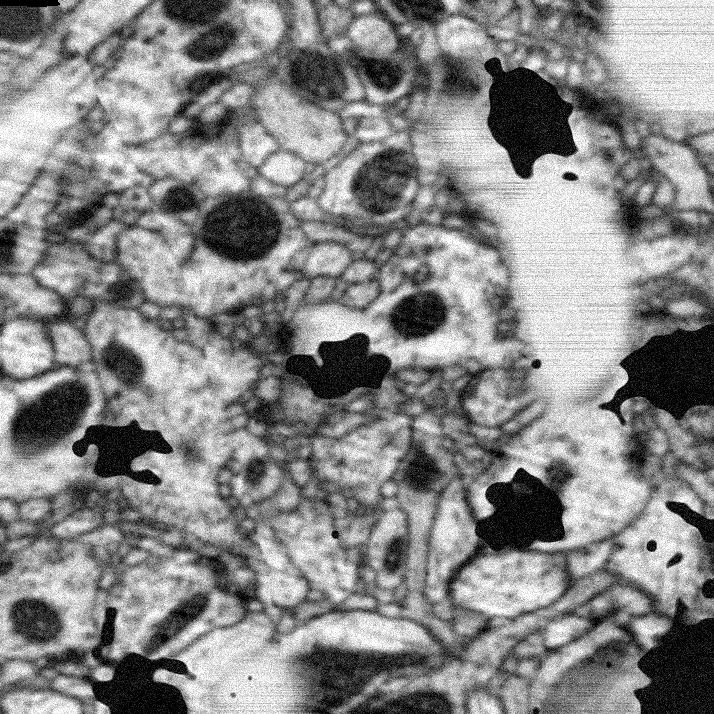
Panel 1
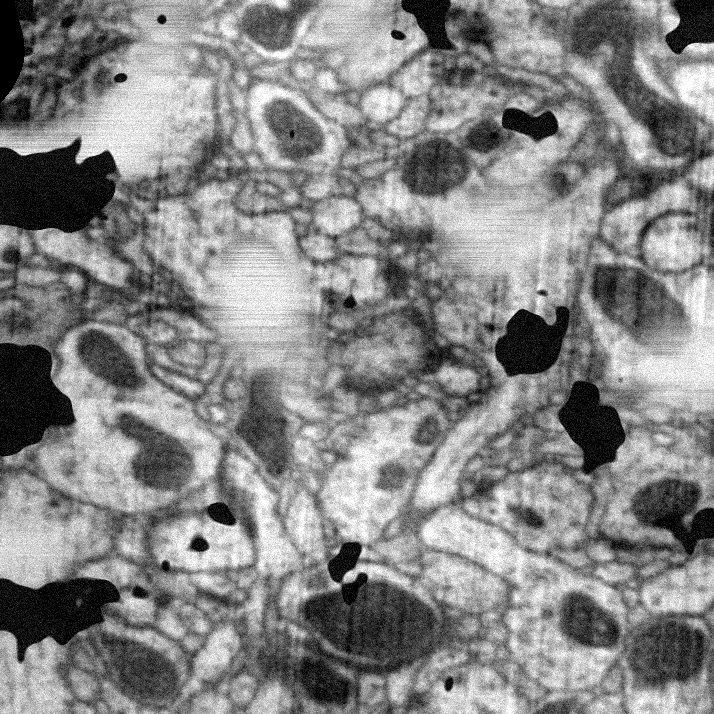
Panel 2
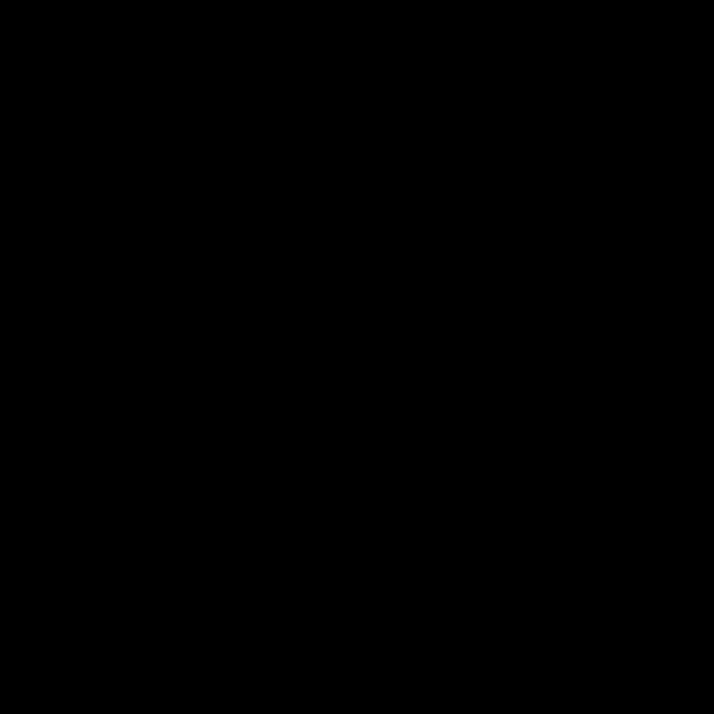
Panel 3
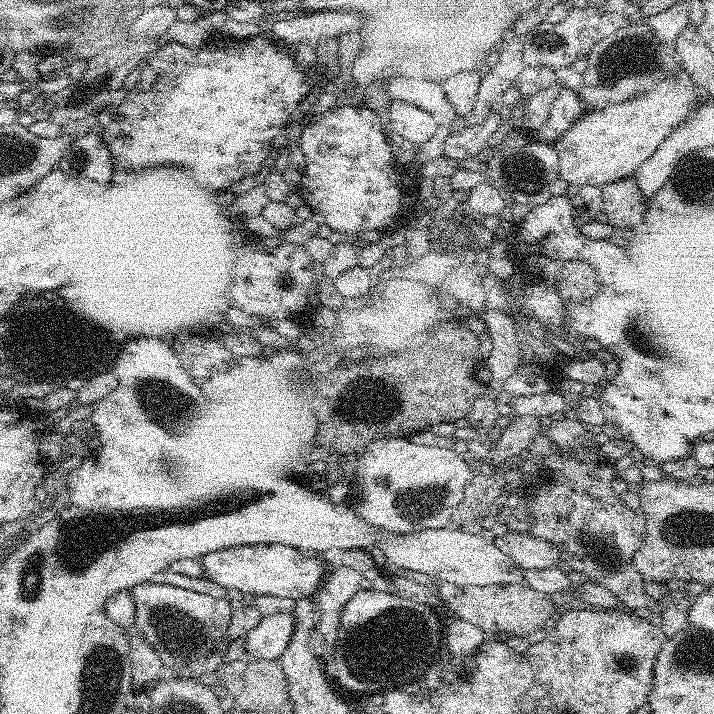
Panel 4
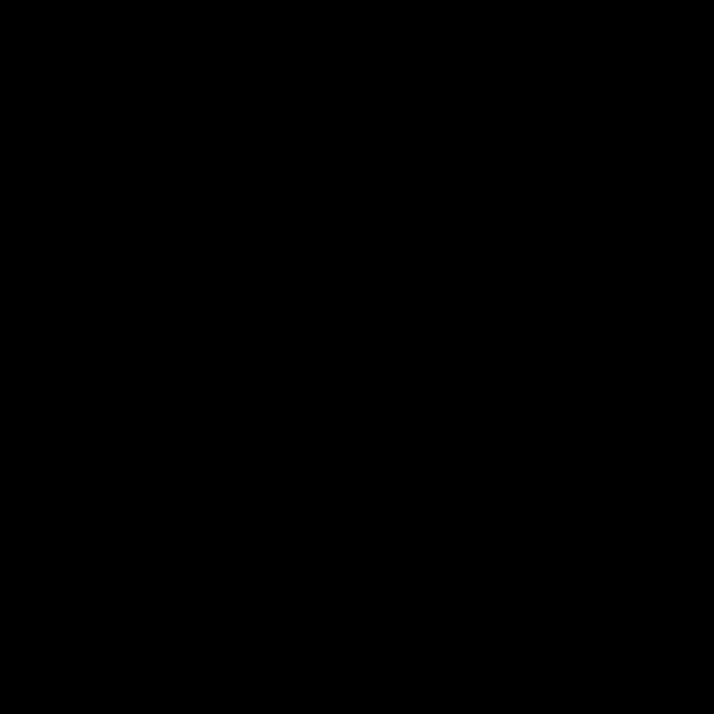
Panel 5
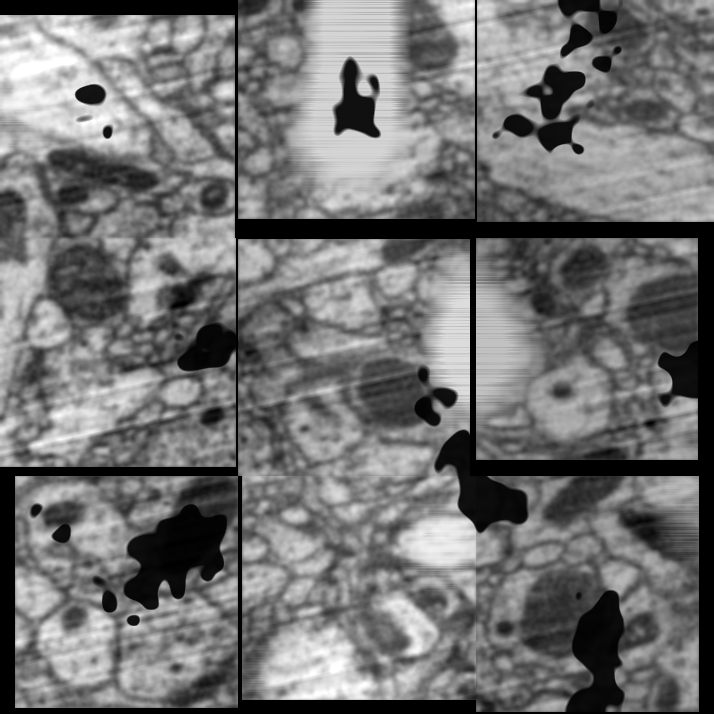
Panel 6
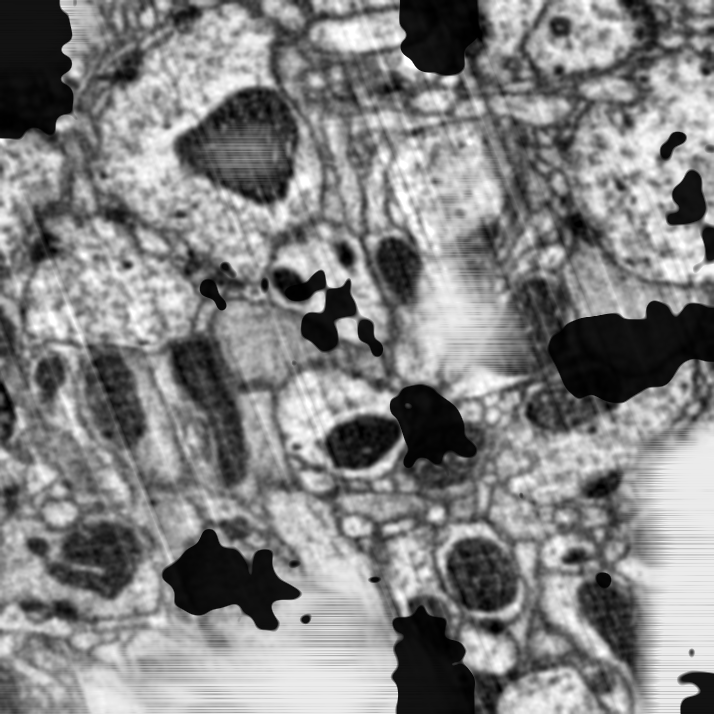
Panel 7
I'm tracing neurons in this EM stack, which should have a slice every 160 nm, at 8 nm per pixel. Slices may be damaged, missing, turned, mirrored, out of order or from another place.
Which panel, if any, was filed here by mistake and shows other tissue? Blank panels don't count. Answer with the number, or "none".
7

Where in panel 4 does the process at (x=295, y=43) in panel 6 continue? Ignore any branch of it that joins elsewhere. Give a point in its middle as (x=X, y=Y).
(x=460, y=90)

